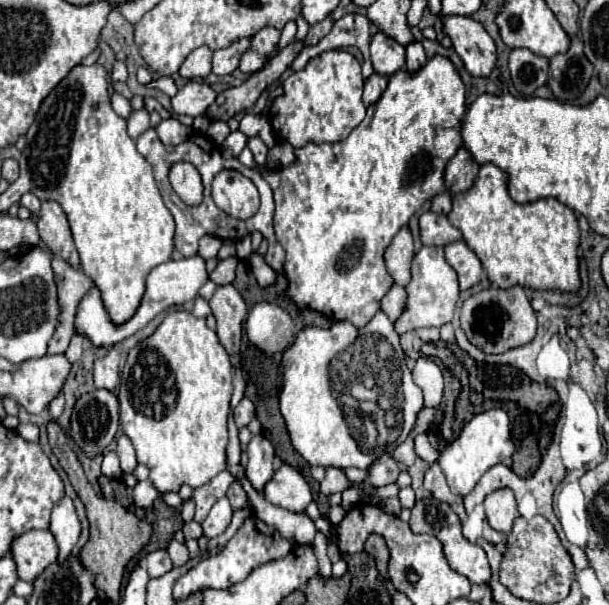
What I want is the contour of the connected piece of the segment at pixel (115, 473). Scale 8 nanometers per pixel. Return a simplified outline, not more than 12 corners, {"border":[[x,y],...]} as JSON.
{"border":[[104,454],[102,474],[120,476],[118,456]]}

